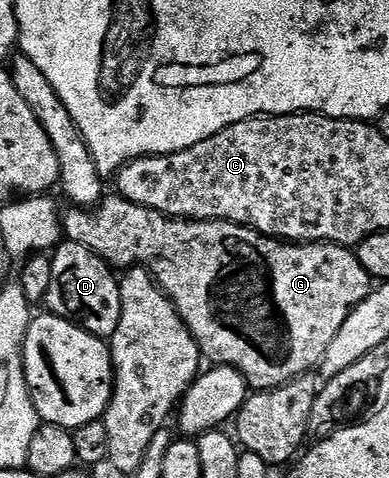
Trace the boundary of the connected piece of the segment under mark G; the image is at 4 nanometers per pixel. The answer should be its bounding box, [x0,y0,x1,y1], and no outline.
[61,193,373,391]

